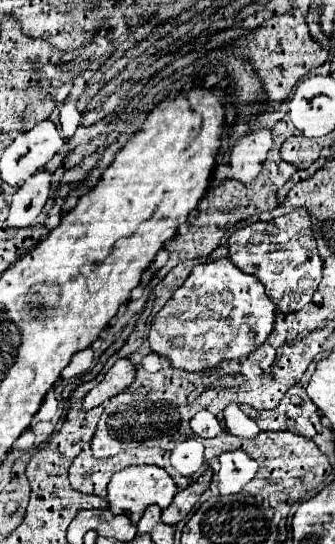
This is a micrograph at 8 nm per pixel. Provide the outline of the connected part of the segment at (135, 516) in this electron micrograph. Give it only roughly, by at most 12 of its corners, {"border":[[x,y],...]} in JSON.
{"border":[[157,465],[111,477],[111,513],[137,523],[149,505],[167,509],[177,493]]}

